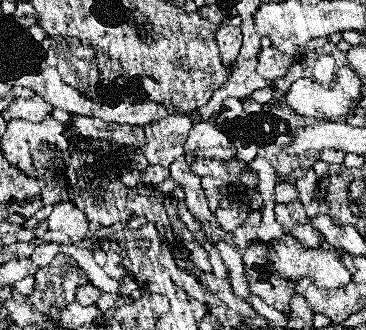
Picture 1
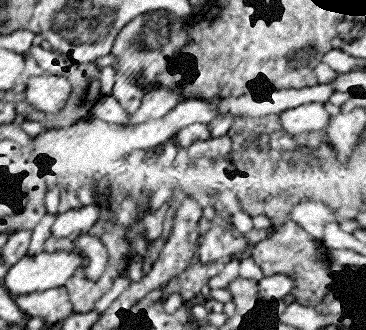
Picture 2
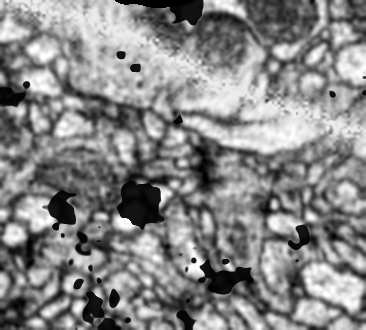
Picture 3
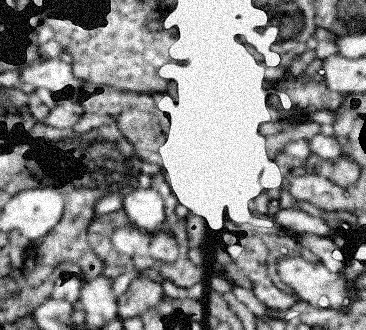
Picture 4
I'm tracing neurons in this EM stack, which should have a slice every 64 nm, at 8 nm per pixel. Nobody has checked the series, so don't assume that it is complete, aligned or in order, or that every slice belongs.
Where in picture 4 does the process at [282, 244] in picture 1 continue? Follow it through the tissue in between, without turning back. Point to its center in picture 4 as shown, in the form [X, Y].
[311, 280]

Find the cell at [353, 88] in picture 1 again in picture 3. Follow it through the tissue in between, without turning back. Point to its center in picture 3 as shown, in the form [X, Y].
[312, 83]

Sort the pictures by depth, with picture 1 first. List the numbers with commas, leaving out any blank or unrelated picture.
1, 2, 3, 4

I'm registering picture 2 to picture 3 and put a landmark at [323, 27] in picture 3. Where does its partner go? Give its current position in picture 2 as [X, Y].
[42, 35]

